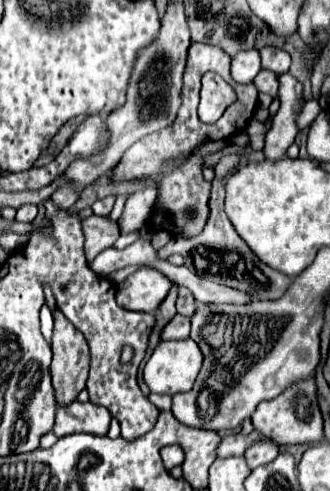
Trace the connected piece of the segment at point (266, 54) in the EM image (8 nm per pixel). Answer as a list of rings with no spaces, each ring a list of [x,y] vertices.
[[[265,46],[259,50],[261,54],[261,66],[265,70],[271,70],[275,74],[283,74],[289,70],[289,64],[291,64],[291,58],[285,50],[279,50],[279,48],[273,48],[273,46]]]

